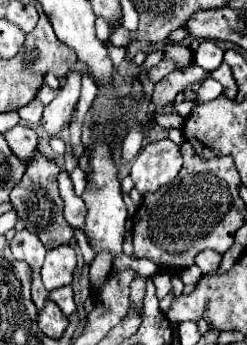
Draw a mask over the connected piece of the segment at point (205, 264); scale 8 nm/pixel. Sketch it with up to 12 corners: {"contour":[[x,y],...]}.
{"contour":[[211,249],[195,257],[195,265],[207,275],[213,273],[221,255]]}

